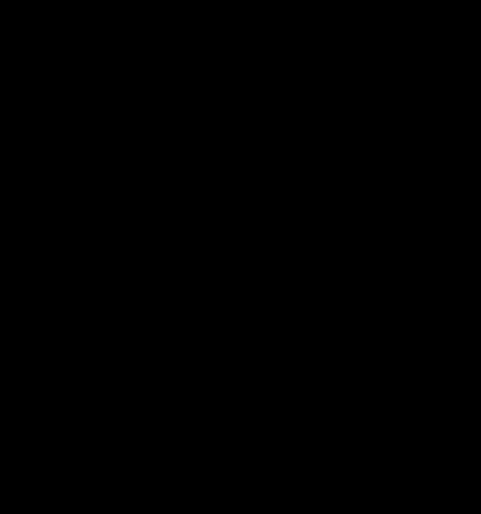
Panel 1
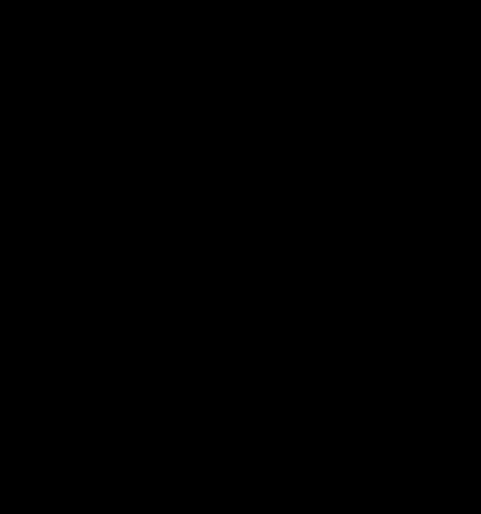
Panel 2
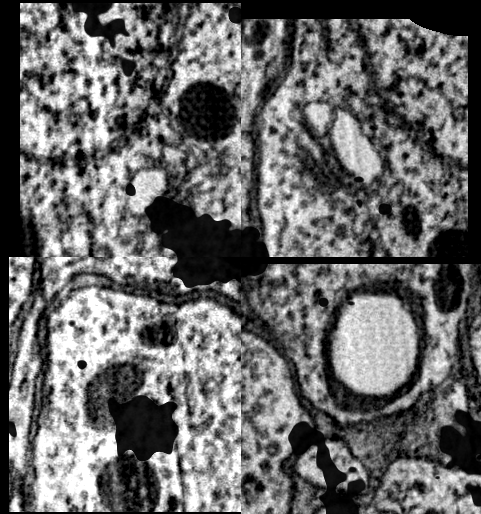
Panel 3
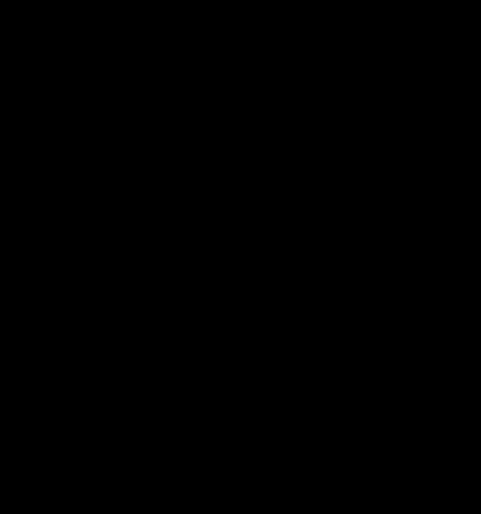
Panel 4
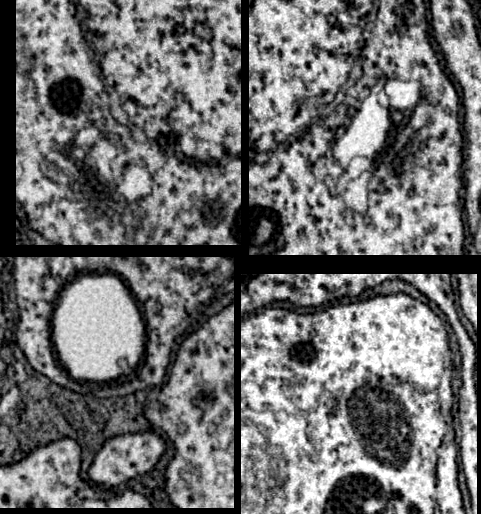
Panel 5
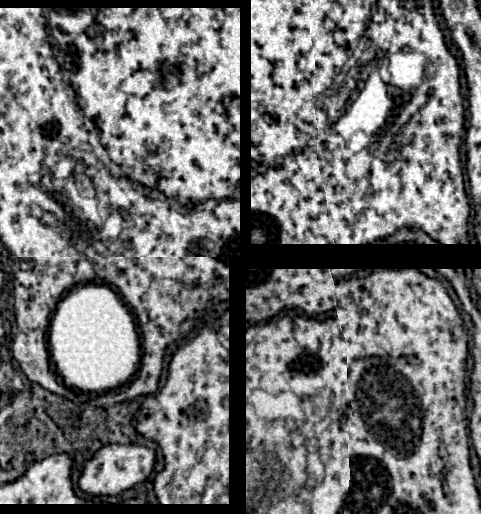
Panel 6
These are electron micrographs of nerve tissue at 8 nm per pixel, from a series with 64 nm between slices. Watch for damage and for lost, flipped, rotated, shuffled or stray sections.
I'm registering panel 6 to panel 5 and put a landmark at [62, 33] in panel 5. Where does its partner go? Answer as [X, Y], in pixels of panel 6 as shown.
[47, 69]

